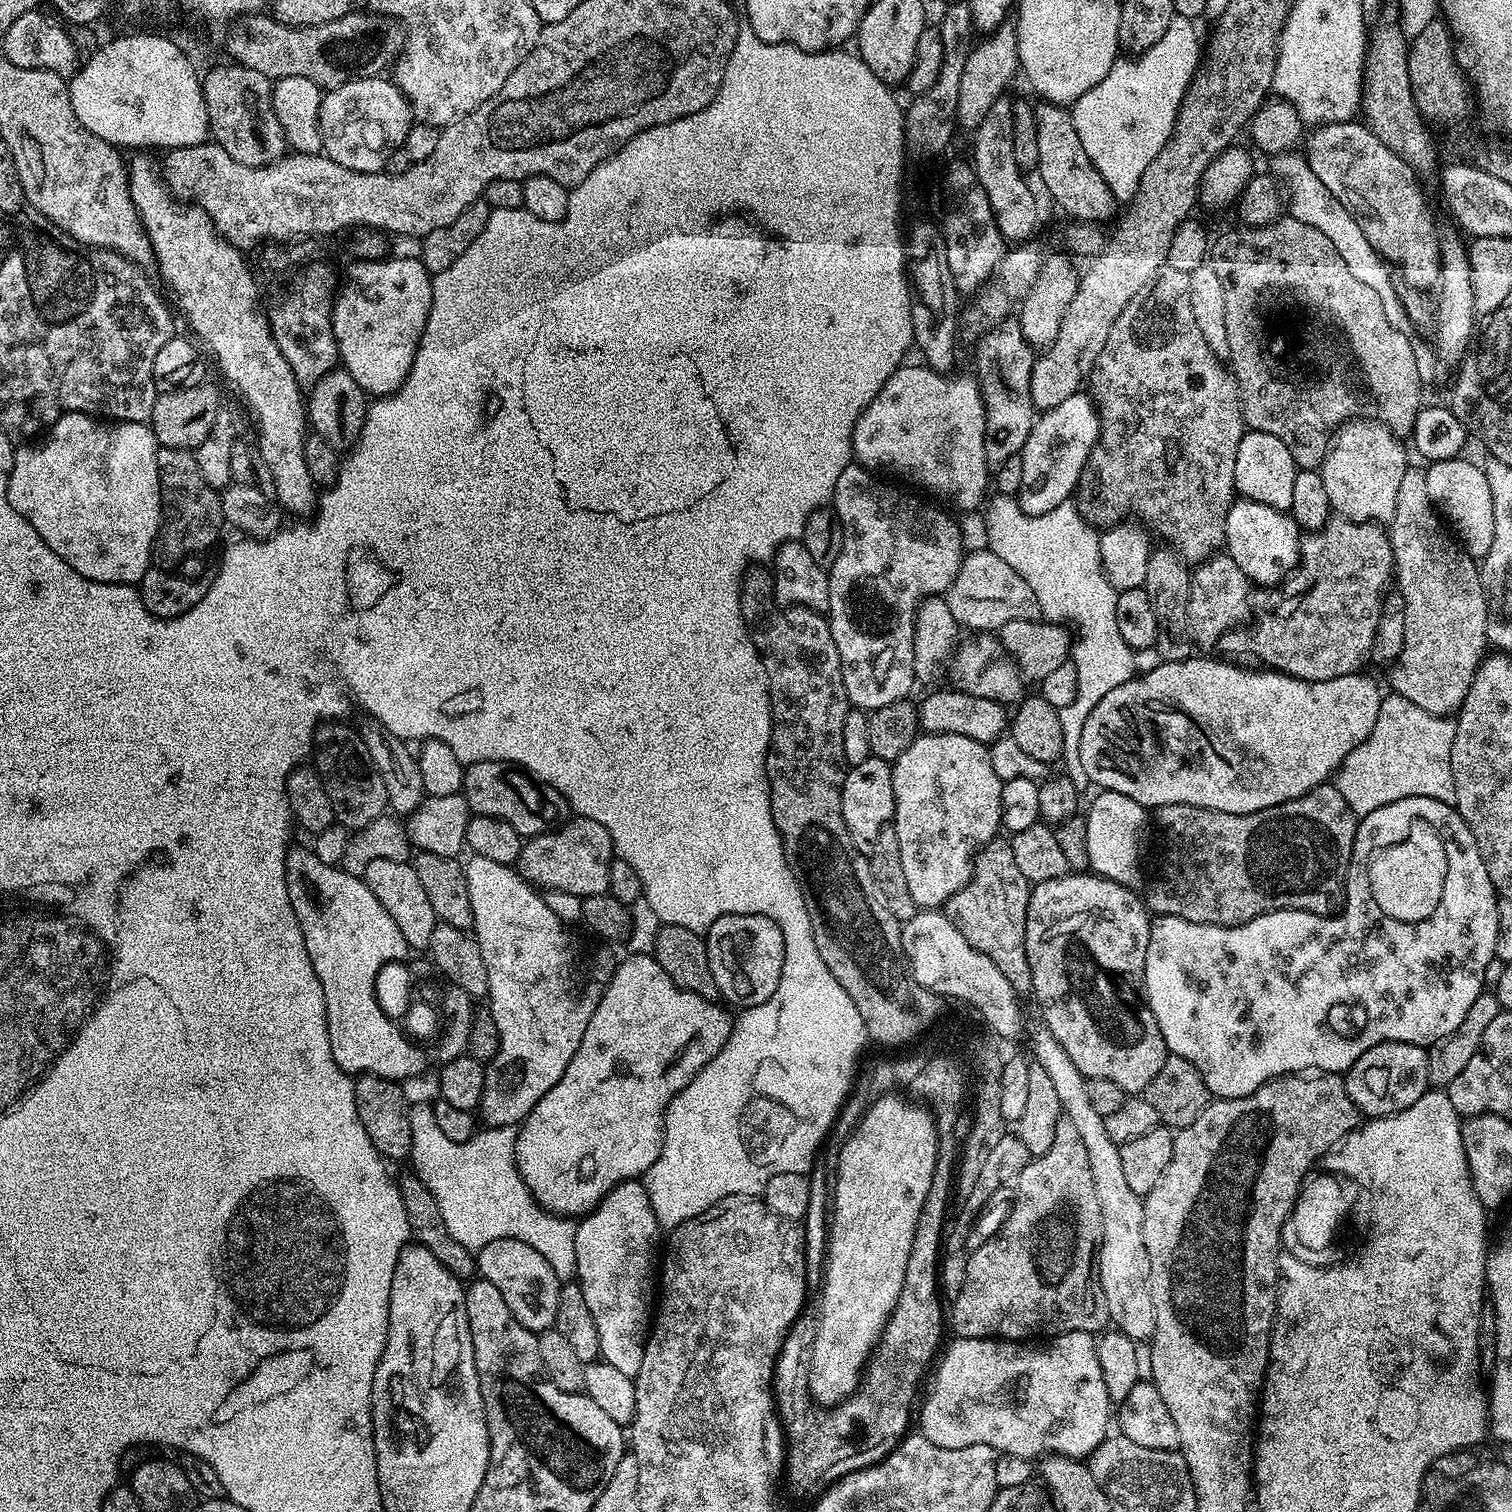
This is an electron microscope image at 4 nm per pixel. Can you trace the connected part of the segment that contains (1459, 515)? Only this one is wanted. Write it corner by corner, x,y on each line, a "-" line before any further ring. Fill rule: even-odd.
1464,459
1431,461
1424,474
1426,490
1433,504
1443,513
1454,532
1456,527
1455,535
1464,551
1473,558
1483,558
1490,550
1490,542
1494,538
1492,491
1488,485
1488,479
1484,477
1481,465
1471,464

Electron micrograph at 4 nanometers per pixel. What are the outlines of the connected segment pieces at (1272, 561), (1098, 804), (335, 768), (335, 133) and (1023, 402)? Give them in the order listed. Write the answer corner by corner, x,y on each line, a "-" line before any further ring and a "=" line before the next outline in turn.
1243,498
1237,499
1228,511
1224,535
1227,555
1232,556
1253,585
1276,586
1287,580
1300,563
1301,539
1302,529
1287,511
=
1100,790
1095,793
1088,808
1088,821
1084,824
1084,844
1088,847
1091,871
1105,880
1125,886
1135,885
1136,867
1140,864
1140,839
1144,836
1144,823
1150,816
1144,805
1134,802
1126,794
=
324,722
316,729
314,767
326,786
326,794
330,794
336,824
347,830
359,830
385,815
389,807
388,791
384,785
384,773
376,769
363,735
344,723
348,722
=
368,76
365,80
351,80
342,86
323,93
320,101
320,133
324,143
323,151
334,162
355,172
385,171
390,154
404,147
404,139
412,129
414,117
412,106
400,93
400,88
391,79
=
1020,330
1002,331
987,332
974,344
976,349
974,376
979,381
984,397
985,450
989,465
992,466
998,466
1006,462
1006,458
1023,452
1024,443
1032,433
1034,417
1038,412
1032,404
1032,367
1037,362
1037,357
1032,356
1034,348

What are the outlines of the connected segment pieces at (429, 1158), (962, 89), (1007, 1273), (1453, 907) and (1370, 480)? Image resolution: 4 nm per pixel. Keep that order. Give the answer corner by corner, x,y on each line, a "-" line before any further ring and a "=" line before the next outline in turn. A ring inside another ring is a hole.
413,1103
408,1109
410,1118
410,1134
412,1135
412,1155
414,1175
434,1194
434,1202
438,1202
438,1210
442,1210
442,1218
446,1222
446,1230
462,1242
470,1250
485,1248
490,1242
499,1240
517,1240
526,1242
554,1270
561,1282
571,1281
576,1274
576,1230
573,1221
561,1218
541,1208
532,1197
526,1182
520,1177
516,1168
516,1135
517,1129
512,1126
488,1126
479,1134
466,1142
450,1142
442,1130
438,1130
438,1122
434,1122
432,1104
=
1005,22
983,37
984,40
973,47
966,58
966,66
962,66
962,82
958,85
958,108
956,123
961,129
974,130
982,122
986,110
996,101
997,96
1005,91
1008,79
1017,75
1020,59
1018,58
1018,42
1016,30
1011,23
=
1067,1118
1058,1122
1050,1150
1046,1150
1044,1156
1029,1159
1014,1191
1016,1201
1000,1233
971,1249
961,1293
950,1304
955,1335
966,1340
995,1338
1028,1342
1031,1336
1056,1338
1061,1332
1103,1333
1109,1327
1110,1317
1100,1277
1094,1274
1102,1234
1102,1206
1098,1206
1098,1189
1094,1187
1090,1158
1074,1122
=
1411,796
1374,810
1357,823
1352,860
1348,863
1348,871
1350,875
1348,886
1344,889
1344,907
1334,916
1319,916
1302,910
1278,910
1270,914
1262,914
1242,926
1233,928
1186,922
1177,916
1156,916
1152,920
1150,942
1146,946
1143,995
1146,997
1149,1010
1158,1022
1158,1030
1166,1042
1169,1053
1186,1058
1186,1062
1193,1064
1198,1074
1202,1074
1208,1091
1213,1097
1222,1100
1242,1098
1258,1090
1268,1080
1275,1080
1278,1076
1289,1074
1304,1074
1309,1070
1315,1070
1320,1074
1344,1074
1356,1059
1366,1053
1366,1050
1387,1040
1397,1040
1399,1044
1430,1046
1434,1041
1442,1040
1454,1030
1458,1030
1458,1026
1462,1026
1466,1018
1466,1010
1474,1006
1474,998
1478,998
1480,993
1485,991
1484,975
1488,972
1488,963
1493,963
1496,954
1498,897
1495,886
1490,882
1490,874
1486,874
1482,854
1478,854
1474,834
1470,834
1466,822
1453,805
1443,804
1440,800
1425,796
-
1408,814
1442,814
1442,824
1448,824
1448,852
1444,852
1446,878
1442,880
1442,896
1438,896
1434,908
1426,916
1414,918
1414,920
1398,918
1390,914
1388,910
1378,910
1368,890
1372,888
1372,878
1368,874
1370,870
1362,868
1364,856
1368,854
1368,850
1376,850
1376,844
1398,840
1406,832
1406,824
1410,824
=
1367,418
1345,423
1335,433
1335,450
1329,451
1319,469
1333,509
1344,508
1345,517
1355,517
1361,522
1391,522
1398,506
1402,474
1406,474
1410,467
1410,460
1400,444
1403,443
1385,424
1377,424

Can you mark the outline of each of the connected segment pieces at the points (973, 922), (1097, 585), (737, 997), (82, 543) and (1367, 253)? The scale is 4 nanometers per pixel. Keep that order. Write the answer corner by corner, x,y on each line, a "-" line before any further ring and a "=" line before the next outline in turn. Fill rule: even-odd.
993,838
989,844
977,851
972,865
972,879
969,880
967,886
962,890
958,890
949,898
946,905
946,915
954,926
958,926
958,930
962,934
962,938
966,938
966,942
970,942
970,946
974,946
974,950
978,950
982,954
986,954
986,958
990,958
994,962
994,966
998,966
998,970
1002,970
1002,974
1006,974
1006,978
1012,983
1013,989
1017,993
1026,994
1032,992
1032,975
1030,974
1030,962
1026,958
1026,910
1028,909
1028,893
1030,891
1030,881
1024,877
1022,870
1018,870
1018,862
1014,862
1014,854
1012,853
1011,843
1007,839
=
999,494
993,497
987,501
984,517
988,548
1026,578
1026,586
1034,590
1040,615
1045,621
1067,622
1074,632
1076,627
1078,639
1072,645
1070,660
1077,667
1077,696
1072,705
1059,709
1059,714
1064,739
1063,771
1078,786
1084,786
1089,779
1082,766
1080,739
1086,718
1090,718
1094,706
1098,706
1110,690
1128,680
1135,680
1138,674
1154,670
1162,661
1155,648
1133,652
1126,642
1122,642
1122,634
1118,634
1118,618
1114,618
1118,593
1106,578
1100,561
1097,529
1081,516
1075,503
1065,502
1046,514
1031,516
1020,509
1013,497
=
734,914
718,918
706,933
708,961
721,997
741,1009
766,1002
778,990
784,965
784,939
779,924
771,916
=
65,412
59,416
56,423
47,429
45,438
41,444
28,442
25,446
17,447
14,466
7,473
8,478
8,501
18,514
22,514
34,526
34,530
78,574
90,578
94,582
103,584
126,584
129,586
139,585
140,579
150,567
150,561
154,556
154,545
158,540
160,530
160,483
158,482
158,466
156,465
156,436
152,433
148,424
125,424
123,422
105,422
103,419
90,416
86,412
=
1296,154
1277,155
1273,159
1276,160
1272,164
1273,170
1271,169
1281,181
1284,179
1288,183
1286,192
1288,196
1292,195
1290,215
1295,220
1306,222
1306,226
1314,226
1314,230
1322,230
1322,234
1326,234
1326,238
1330,238
1330,242
1334,242
1334,250
1338,250
1338,254
1342,254
1342,262
1346,262
1346,266
1350,266
1354,278
1358,278
1359,281
1370,286
1382,298
1387,309
1395,309
1396,288
1392,285
1392,278
1388,274
1389,265
1376,253
1374,246
1370,246
1370,242
1366,242
1366,234
1362,234
1362,226
1358,226
1358,222
1345,210
1342,202
1338,202
1338,198
1334,198
1322,182
1318,182
1318,178
1310,170
1307,159
1303,155
1292,155

